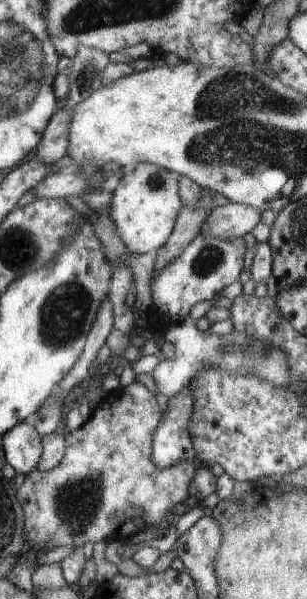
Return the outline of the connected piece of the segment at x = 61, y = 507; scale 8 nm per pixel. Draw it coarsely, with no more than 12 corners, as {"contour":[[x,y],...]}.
{"contour":[[140,383],[30,471],[29,551],[163,538],[198,463],[151,461]]}

